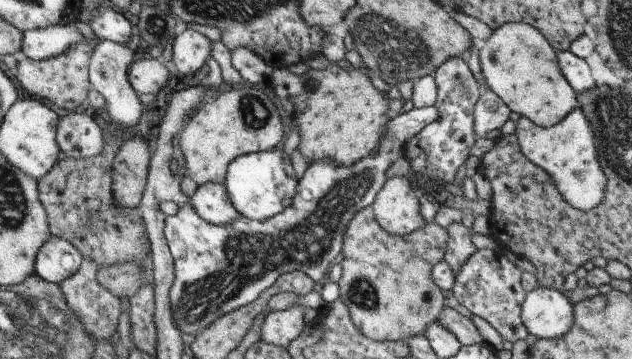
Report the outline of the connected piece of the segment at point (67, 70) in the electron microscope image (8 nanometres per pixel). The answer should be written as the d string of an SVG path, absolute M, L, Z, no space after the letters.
M87 39L79 41L71 46L68 51L57 56L36 61L26 57L17 64L17 80L22 88L29 94L37 94L41 98L48 98L53 103L65 110L77 108L83 104L83 100L90 96L90 62L94 53L93 44Z

